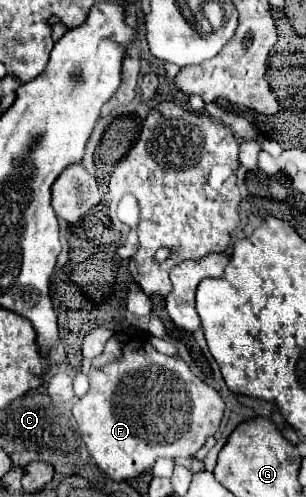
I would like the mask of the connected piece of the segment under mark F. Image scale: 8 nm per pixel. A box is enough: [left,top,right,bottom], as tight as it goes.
[73,339,225,481]

